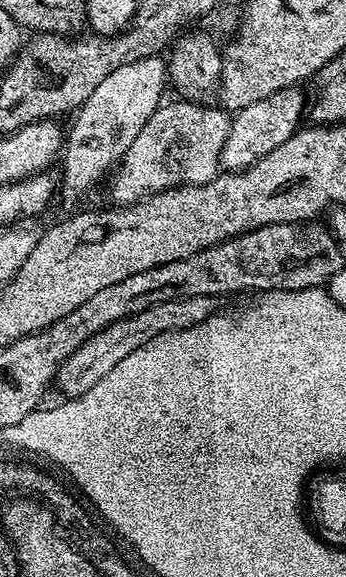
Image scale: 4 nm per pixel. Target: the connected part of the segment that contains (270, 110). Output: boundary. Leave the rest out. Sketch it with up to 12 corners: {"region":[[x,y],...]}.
{"region":[[299,87],[233,115],[220,151],[225,171],[249,168],[301,125]]}

